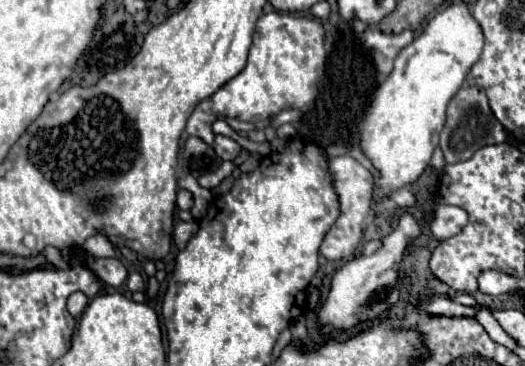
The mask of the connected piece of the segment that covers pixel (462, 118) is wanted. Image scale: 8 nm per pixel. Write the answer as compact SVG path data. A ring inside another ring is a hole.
M462 87L458 93L452 97L448 111L446 111L446 125L440 133L440 147L444 151L444 157L448 163L458 163L470 159L476 149L482 149L484 145L500 145L506 141L506 131L504 127L496 121L494 113L490 111L488 97L484 89L480 87Z

